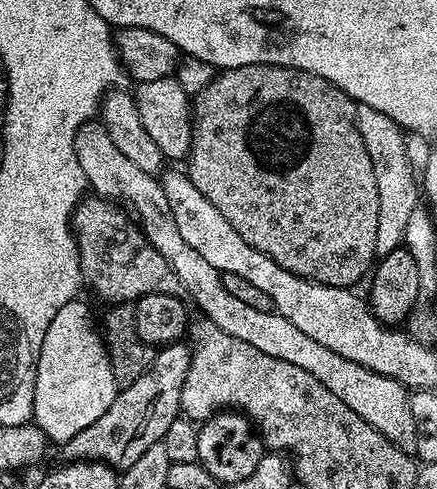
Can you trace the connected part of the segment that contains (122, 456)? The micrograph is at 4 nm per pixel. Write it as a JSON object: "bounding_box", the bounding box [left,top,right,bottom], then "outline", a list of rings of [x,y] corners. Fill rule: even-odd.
{"bounding_box":[60,341,191,472],"outline":[[[184,341],[174,342],[171,346],[162,346],[156,351],[149,370],[135,380],[135,384],[120,387],[107,412],[91,424],[91,428],[83,428],[79,436],[67,440],[60,447],[65,462],[105,462],[114,470],[123,472],[147,452],[147,448],[155,441],[158,433],[157,422],[153,419],[153,405],[161,398],[162,431],[171,428],[171,420],[175,412],[181,410],[183,386],[187,380],[187,372],[191,364],[191,350]]]}

